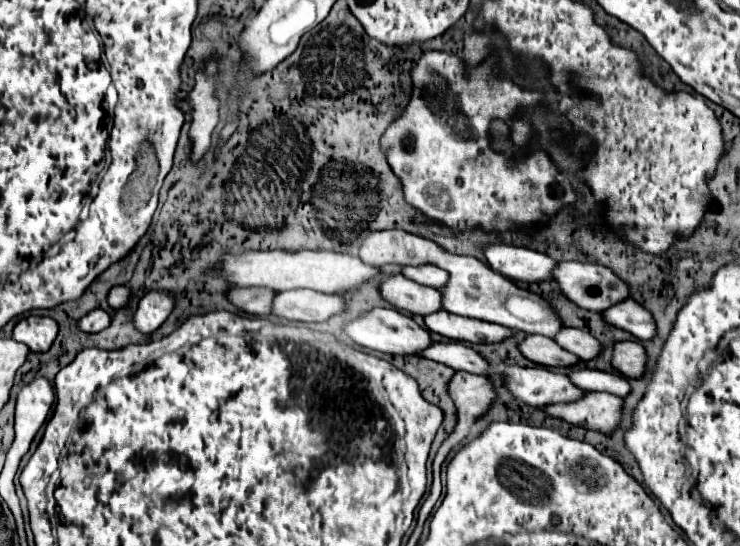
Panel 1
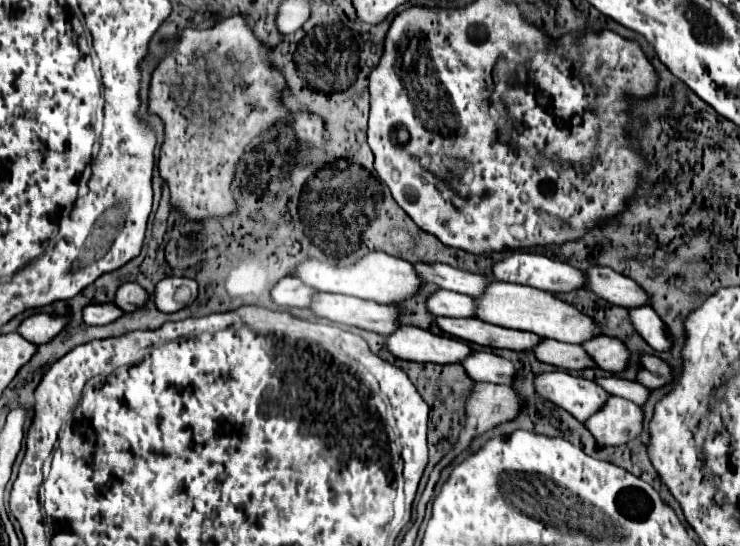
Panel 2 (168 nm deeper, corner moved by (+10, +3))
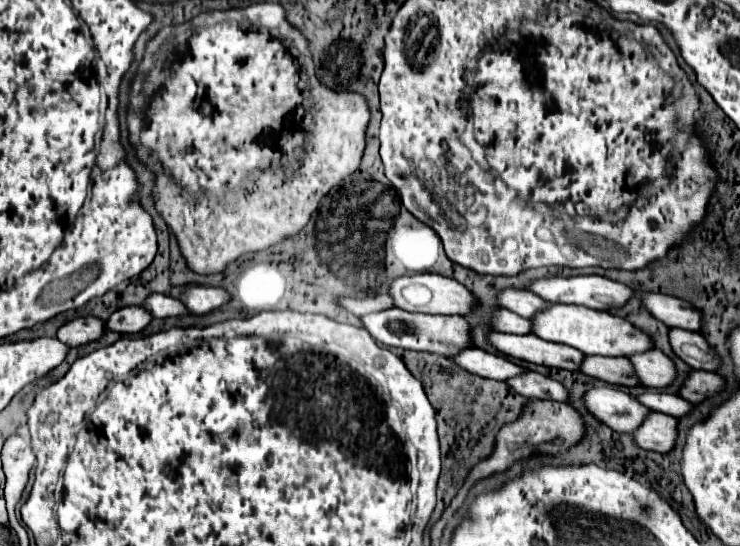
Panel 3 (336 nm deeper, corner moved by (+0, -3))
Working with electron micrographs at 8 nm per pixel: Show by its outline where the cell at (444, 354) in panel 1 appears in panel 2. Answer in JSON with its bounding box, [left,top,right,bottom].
[462,351,516,385]

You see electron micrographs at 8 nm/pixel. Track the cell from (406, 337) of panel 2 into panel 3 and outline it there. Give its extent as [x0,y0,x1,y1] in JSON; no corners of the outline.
[450,347,524,381]

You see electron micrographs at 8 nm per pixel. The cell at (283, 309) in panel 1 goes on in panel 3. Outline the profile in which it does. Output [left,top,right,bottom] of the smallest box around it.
[360,309,470,355]

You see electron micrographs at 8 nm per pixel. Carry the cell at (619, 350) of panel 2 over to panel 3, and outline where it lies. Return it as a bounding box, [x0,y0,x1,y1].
[628,349,676,387]

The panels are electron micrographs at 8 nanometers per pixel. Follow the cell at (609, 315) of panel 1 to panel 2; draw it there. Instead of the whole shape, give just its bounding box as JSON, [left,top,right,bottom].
[630,307,672,353]

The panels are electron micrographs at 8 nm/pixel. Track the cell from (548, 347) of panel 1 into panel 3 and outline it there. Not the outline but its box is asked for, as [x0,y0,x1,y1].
[578,355,640,387]

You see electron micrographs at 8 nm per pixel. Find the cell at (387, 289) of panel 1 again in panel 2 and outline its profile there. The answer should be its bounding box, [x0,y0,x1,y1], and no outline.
[428,289,476,317]

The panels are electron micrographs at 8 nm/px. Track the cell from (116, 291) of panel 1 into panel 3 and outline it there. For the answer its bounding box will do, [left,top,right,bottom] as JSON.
[142,293,186,317]

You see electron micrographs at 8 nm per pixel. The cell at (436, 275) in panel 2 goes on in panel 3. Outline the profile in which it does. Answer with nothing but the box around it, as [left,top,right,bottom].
[496,289,548,317]

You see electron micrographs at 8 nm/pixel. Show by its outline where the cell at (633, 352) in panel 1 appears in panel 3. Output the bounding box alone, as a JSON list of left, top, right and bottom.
[678,371,722,403]

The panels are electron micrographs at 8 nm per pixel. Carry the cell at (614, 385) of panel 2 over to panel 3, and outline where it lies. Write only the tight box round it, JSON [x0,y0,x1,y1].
[636,393,692,417]

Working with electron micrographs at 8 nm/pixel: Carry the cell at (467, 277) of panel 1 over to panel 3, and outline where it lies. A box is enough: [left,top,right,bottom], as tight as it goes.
[530,303,652,357]

